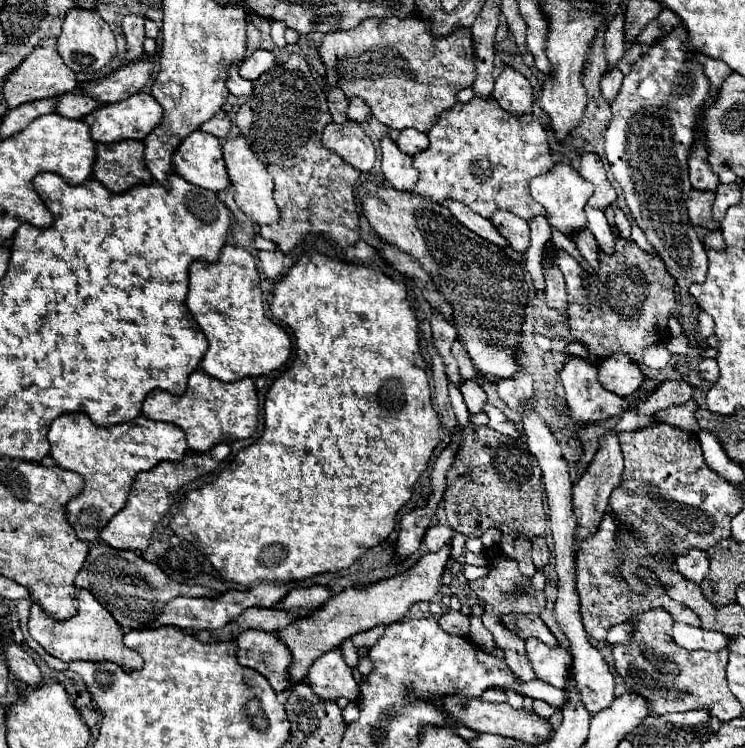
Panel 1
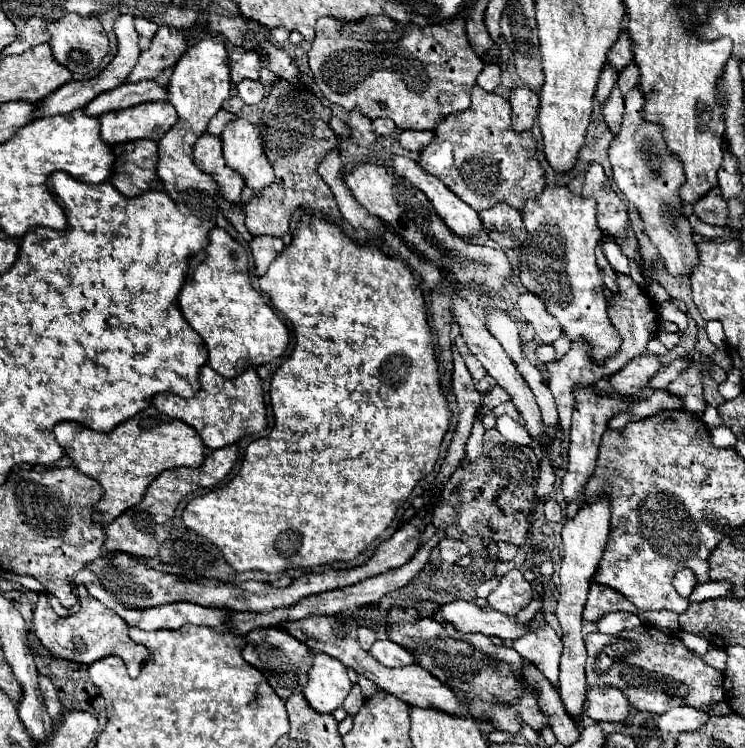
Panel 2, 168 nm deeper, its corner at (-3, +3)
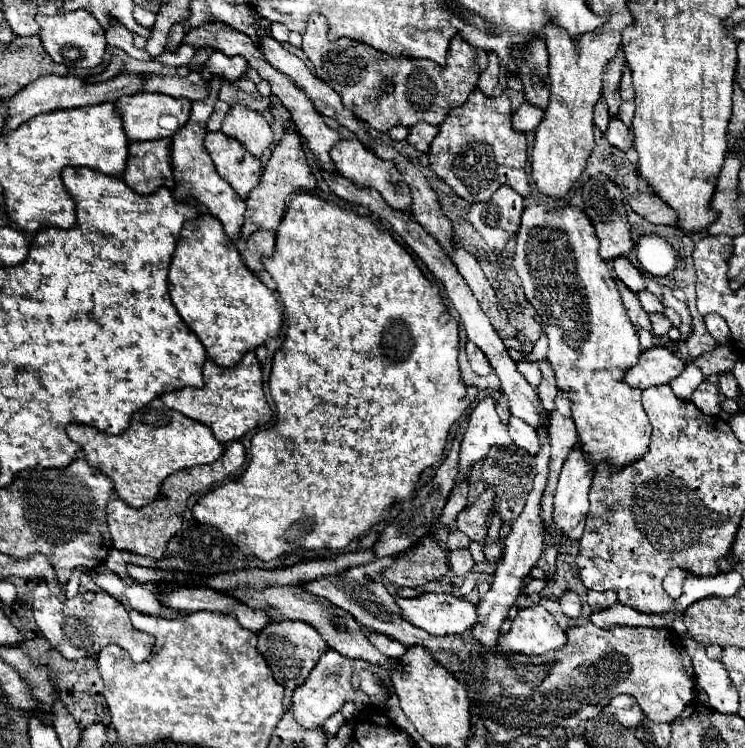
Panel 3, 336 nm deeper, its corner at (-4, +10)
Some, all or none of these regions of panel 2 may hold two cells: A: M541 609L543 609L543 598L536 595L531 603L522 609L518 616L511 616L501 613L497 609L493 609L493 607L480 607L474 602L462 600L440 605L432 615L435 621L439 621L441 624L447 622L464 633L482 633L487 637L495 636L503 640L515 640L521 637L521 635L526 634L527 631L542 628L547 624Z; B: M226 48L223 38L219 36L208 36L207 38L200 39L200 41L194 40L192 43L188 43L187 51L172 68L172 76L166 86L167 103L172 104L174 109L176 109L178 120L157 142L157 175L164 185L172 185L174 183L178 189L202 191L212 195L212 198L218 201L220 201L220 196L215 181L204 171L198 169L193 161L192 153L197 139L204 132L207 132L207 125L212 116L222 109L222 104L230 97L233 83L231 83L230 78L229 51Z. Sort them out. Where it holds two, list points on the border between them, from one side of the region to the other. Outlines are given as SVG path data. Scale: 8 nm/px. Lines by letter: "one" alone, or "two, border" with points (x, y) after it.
A: two, border (540, 612), (536, 612), (525, 621), (519, 621), (516, 618), (517, 616)
B: one

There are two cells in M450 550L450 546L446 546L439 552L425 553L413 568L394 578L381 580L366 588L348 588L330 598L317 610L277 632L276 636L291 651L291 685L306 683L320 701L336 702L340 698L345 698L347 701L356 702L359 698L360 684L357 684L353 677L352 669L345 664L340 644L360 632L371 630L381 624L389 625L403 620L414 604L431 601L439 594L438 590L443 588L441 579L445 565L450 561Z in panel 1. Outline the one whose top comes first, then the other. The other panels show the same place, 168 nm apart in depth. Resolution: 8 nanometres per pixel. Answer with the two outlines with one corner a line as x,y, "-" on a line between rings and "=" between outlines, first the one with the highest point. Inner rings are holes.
446,546
439,552
425,553
413,568
394,578
381,580
366,588
348,588
341,594
330,598
317,610
302,616
300,620
292,622
291,625
277,632
276,636
291,651
293,659
289,668
291,685
303,682
307,677
309,667
317,658
329,650
340,647
340,644
348,638
381,624
389,625
403,620
414,604
431,601
436,594
439,594
438,590
443,588
441,579
445,565
450,561
450,550
450,546
=
340,647
329,650
311,664
303,682
312,688
312,693
320,701
336,702
345,698
356,702
360,684
357,684
352,669
345,663

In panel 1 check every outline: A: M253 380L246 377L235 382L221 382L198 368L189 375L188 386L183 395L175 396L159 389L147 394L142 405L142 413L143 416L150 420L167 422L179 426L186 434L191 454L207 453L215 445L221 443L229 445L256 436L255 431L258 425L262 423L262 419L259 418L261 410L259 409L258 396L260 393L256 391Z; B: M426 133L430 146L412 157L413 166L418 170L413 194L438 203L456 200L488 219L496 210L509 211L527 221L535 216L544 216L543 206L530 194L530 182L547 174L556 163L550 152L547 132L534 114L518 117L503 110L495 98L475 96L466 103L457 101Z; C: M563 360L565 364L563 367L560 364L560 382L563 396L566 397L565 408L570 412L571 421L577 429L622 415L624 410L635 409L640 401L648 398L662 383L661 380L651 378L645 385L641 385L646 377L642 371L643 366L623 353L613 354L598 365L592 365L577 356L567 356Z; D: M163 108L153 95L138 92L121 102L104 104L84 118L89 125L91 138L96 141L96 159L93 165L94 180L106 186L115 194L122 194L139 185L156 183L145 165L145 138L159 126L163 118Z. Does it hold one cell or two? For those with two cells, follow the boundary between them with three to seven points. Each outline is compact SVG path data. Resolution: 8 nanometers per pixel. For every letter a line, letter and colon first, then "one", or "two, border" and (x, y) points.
A: one
B: one
C: two, border (596, 365), (598, 382), (605, 389), (625, 396), (641, 386)
D: two, border (143, 141), (122, 139), (109, 143), (96, 143)

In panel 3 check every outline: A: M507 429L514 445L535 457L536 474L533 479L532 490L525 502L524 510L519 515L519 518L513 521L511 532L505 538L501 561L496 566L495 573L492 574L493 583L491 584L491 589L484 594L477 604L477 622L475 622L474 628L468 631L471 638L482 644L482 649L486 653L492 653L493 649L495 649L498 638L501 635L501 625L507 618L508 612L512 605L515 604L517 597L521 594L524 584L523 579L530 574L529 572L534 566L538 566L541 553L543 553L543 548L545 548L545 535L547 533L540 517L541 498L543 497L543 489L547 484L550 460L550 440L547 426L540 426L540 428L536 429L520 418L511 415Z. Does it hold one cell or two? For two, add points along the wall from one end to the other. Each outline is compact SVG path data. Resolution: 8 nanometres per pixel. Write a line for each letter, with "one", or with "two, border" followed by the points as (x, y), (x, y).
A: two, border (538, 429), (536, 434), (539, 441), (539, 450), (535, 456)

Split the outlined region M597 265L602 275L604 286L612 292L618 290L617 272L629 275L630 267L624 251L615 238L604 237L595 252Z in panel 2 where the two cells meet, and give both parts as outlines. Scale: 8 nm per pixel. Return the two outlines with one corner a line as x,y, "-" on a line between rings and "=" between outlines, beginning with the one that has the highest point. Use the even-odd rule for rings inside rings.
604,237
601,239
600,246
602,252
610,266
614,269
614,272
623,273
629,275
630,267
624,251
620,248
620,245
616,242
615,238
=
600,245
597,246
595,256
598,268
602,275
604,286
610,289
610,291
616,292
618,290
618,285
616,280
617,272
614,272
614,269
612,268
612,266
610,266
610,263
608,263
608,261
606,260

